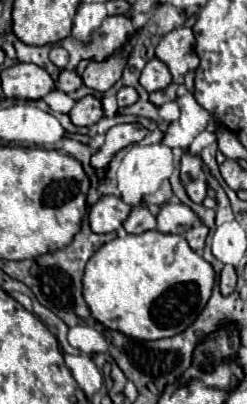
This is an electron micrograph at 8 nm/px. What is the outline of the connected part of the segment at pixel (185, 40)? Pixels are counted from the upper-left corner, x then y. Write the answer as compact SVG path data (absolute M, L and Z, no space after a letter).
M178 27L166 33L156 45L156 57L170 69L172 77L178 81L188 71L198 67L198 57L194 51L194 33L188 27Z

